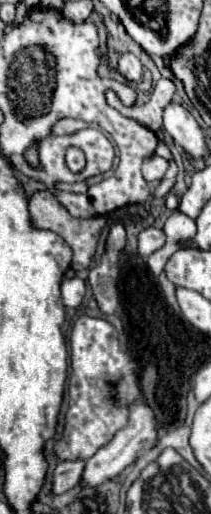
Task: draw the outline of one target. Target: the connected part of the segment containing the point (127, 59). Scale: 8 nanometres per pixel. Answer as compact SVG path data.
M123 53L119 57L119 65L117 65L117 71L133 85L141 83L143 81L143 65L139 61L139 57L135 57L133 53Z

